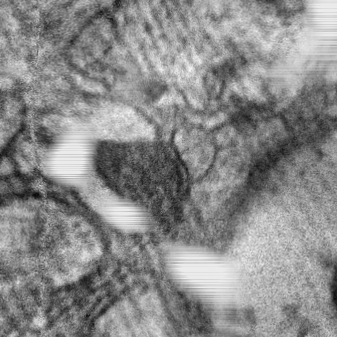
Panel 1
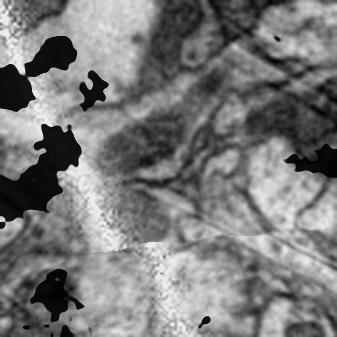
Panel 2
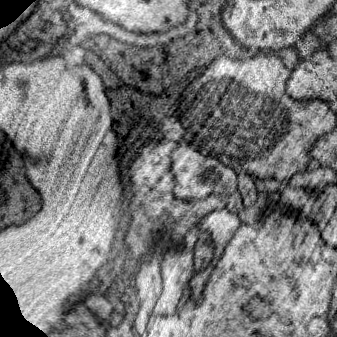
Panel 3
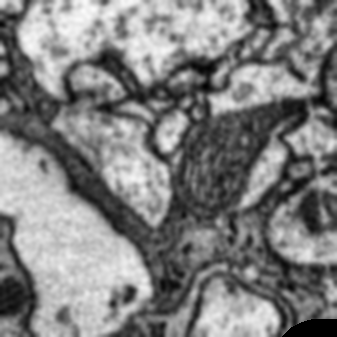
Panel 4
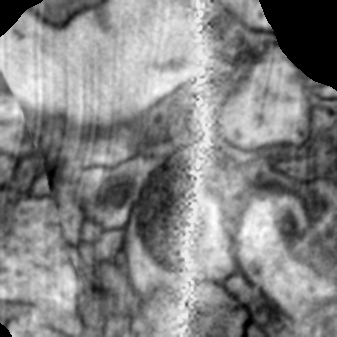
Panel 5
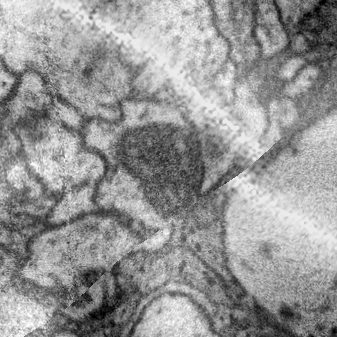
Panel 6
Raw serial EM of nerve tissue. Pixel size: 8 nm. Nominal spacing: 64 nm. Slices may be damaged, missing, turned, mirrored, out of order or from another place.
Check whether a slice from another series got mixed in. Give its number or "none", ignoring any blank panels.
none

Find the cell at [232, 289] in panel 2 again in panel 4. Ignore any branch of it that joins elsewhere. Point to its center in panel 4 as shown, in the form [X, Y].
[315, 137]

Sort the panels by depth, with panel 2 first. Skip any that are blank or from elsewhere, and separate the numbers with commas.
2, 6, 5, 3, 1, 4

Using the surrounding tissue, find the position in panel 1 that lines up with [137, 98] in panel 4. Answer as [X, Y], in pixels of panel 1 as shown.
[211, 112]

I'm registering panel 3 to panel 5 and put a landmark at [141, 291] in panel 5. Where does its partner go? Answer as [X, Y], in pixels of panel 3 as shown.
[290, 169]

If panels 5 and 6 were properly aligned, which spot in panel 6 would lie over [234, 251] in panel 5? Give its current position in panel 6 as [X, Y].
[111, 217]

